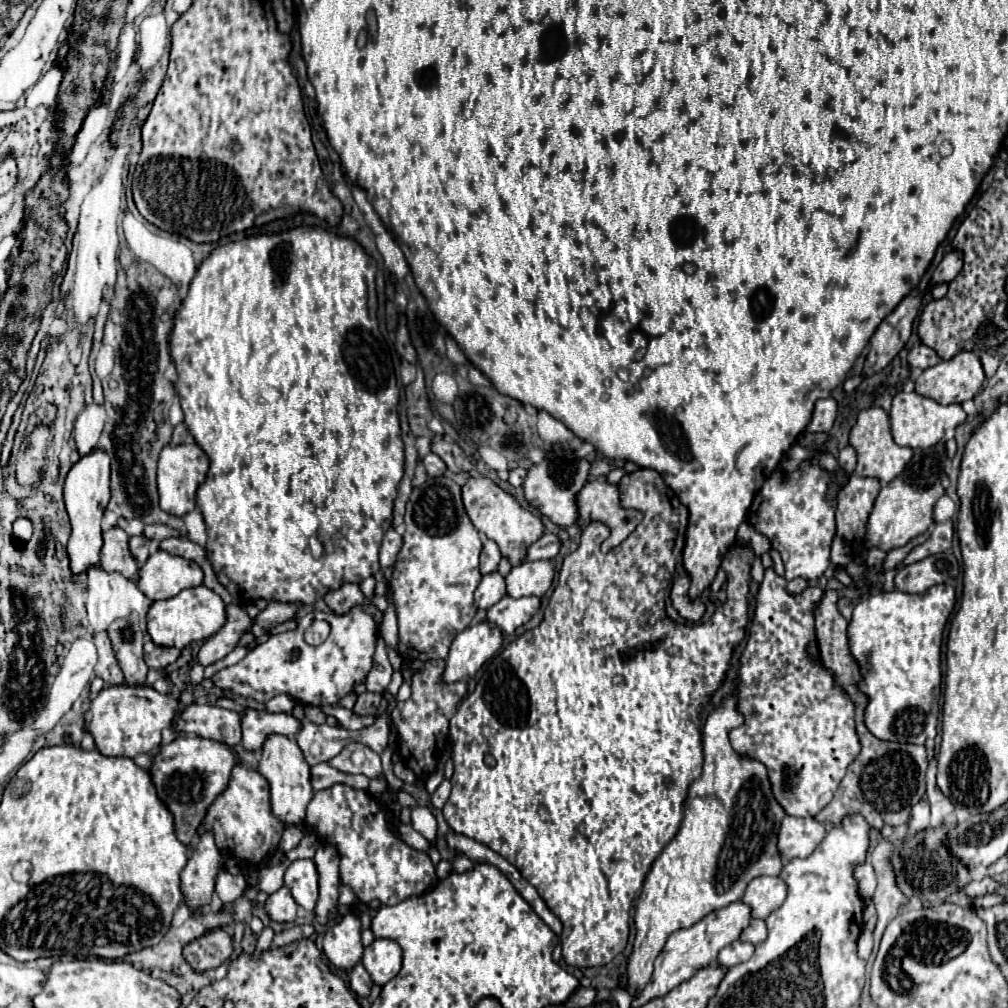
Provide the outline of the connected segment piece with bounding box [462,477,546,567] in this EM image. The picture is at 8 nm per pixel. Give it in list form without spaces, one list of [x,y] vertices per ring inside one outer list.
[[[472,477],[472,479],[468,479],[468,483],[462,487],[462,499],[464,499],[466,513],[468,513],[470,521],[474,523],[474,527],[480,533],[484,533],[488,539],[498,543],[498,547],[502,551],[502,557],[506,557],[512,567],[522,565],[526,561],[526,549],[534,541],[538,541],[546,531],[540,517],[536,517],[534,513],[524,509],[514,495],[510,495],[508,491],[498,487],[488,477]]]

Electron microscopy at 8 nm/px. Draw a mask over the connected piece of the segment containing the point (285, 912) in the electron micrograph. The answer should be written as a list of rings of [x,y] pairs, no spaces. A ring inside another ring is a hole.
[[[286,887],[272,893],[264,907],[266,907],[270,919],[276,923],[292,923],[296,919],[296,911],[298,911],[296,901],[294,901],[290,889],[286,889]]]

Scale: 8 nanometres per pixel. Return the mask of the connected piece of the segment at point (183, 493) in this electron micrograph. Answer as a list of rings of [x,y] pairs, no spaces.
[[[182,443],[182,445],[166,445],[160,451],[158,459],[158,493],[160,493],[160,507],[176,517],[182,517],[196,509],[196,489],[204,481],[208,471],[208,457],[196,443]]]

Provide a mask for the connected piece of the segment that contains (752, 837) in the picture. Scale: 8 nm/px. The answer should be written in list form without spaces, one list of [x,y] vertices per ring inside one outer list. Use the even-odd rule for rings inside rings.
[[[736,695],[724,697],[708,713],[702,729],[704,771],[690,785],[680,829],[652,863],[636,903],[636,939],[628,961],[628,987],[634,993],[650,981],[654,957],[674,931],[694,925],[714,909],[740,901],[752,879],[760,875],[776,877],[782,869],[776,837],[786,813],[772,793],[766,765],[740,755],[730,745],[728,733],[742,723]],[[714,793],[720,801],[710,797]]]

